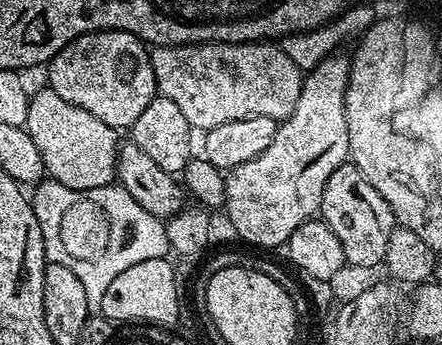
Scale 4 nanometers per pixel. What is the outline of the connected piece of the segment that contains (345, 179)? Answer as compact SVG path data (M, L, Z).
M344 164L329 176L325 192L319 205L321 221L333 228L333 236L341 240L341 252L345 252L345 263L351 266L379 266L389 245L389 236L397 225L390 204L365 180L365 176L354 164Z

